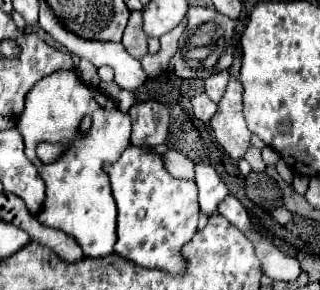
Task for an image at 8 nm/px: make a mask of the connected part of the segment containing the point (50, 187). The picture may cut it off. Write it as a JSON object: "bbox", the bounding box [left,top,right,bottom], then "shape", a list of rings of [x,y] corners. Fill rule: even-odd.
{"bbox":[17,71,129,257],"shape":[[[55,71],[35,83],[27,93],[25,107],[17,117],[17,129],[23,137],[27,159],[37,167],[45,181],[45,203],[37,213],[37,221],[45,227],[55,227],[73,235],[87,257],[111,255],[117,239],[117,207],[105,165],[113,165],[129,145],[129,115],[123,113],[113,99],[103,97],[99,89],[83,85],[75,71]],[[87,115],[91,117],[91,127],[83,133],[81,121]],[[41,141],[63,145],[65,151],[49,165],[41,163],[35,155],[35,147]]]}

